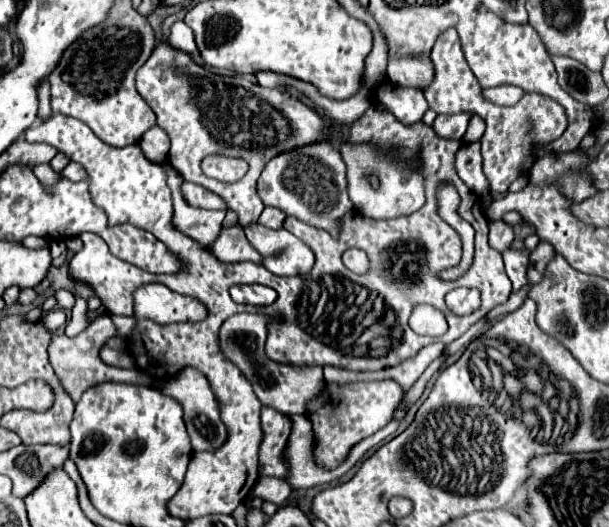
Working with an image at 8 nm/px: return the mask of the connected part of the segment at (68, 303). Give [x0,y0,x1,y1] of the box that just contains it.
[55,289,75,309]

